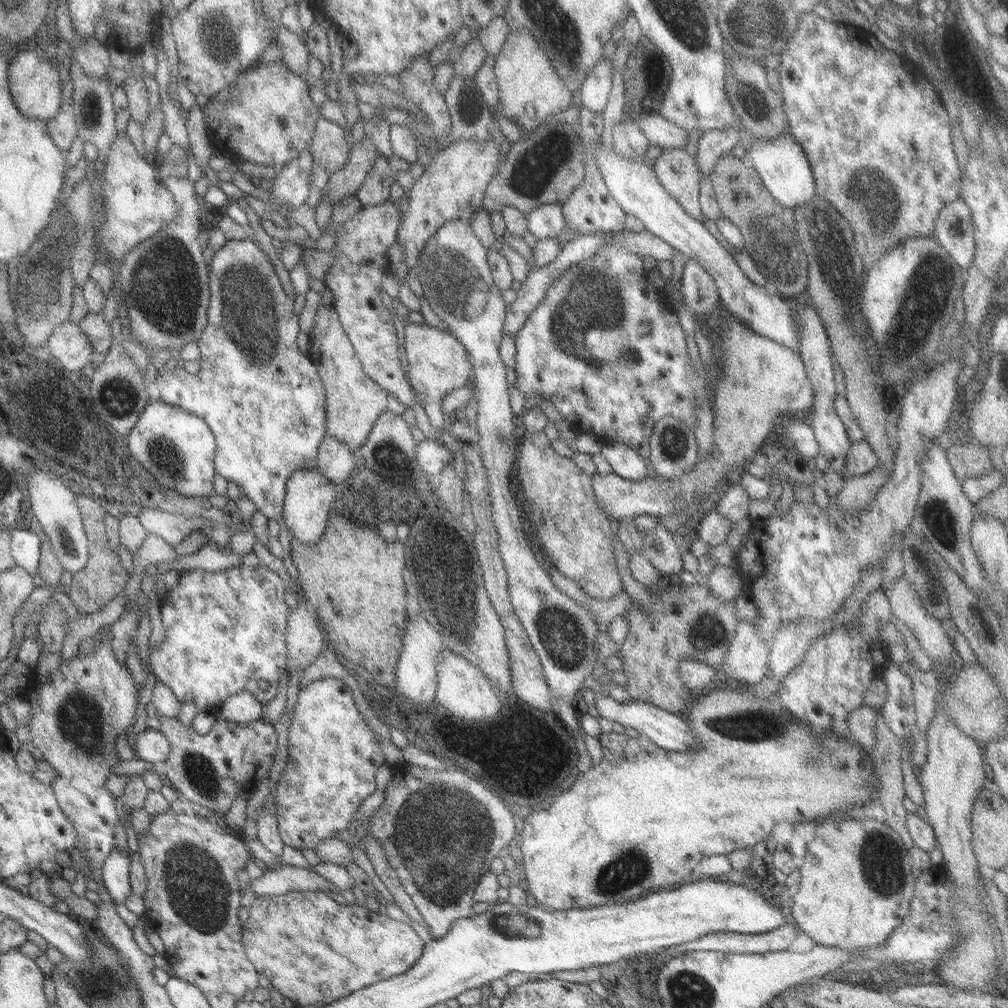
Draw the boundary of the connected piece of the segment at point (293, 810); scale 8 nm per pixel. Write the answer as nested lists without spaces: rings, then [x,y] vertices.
[[[315,679],[298,690],[286,730],[287,760],[274,790],[276,824],[283,845],[297,850],[313,850],[321,840],[335,838],[337,832],[347,831],[350,823],[355,821],[353,813],[376,789],[376,768],[385,763],[376,739],[365,723],[351,699],[349,687],[342,679]]]

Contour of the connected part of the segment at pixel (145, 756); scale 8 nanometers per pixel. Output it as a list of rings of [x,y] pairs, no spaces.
[[[146,728],[135,737],[134,752],[137,759],[160,765],[166,760],[170,746],[165,735],[155,729]]]

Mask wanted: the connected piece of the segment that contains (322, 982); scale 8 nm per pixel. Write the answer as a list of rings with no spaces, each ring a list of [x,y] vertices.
[[[321,890],[256,898],[249,912],[240,932],[247,960],[283,998],[301,1007],[326,1005],[354,990],[402,974],[424,949],[410,925],[364,906],[336,904]]]

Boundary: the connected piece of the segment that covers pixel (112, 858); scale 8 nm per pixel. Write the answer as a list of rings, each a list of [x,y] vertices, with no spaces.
[[[113,848],[109,857],[101,865],[101,882],[107,895],[113,903],[123,905],[127,896],[131,894],[128,882],[129,856],[119,849]]]

